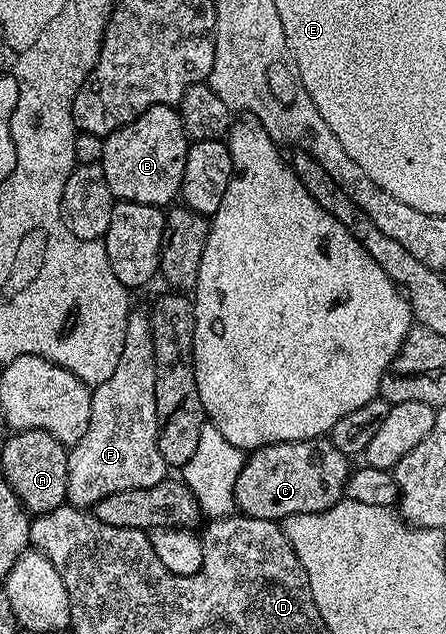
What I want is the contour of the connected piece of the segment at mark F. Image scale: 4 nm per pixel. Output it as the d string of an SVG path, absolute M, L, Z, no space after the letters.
M129 312L126 339L114 375L92 389L92 410L86 435L68 454L68 501L77 507L94 507L108 495L154 487L169 476L170 466L158 451L158 415L154 395L154 331L147 312Z

